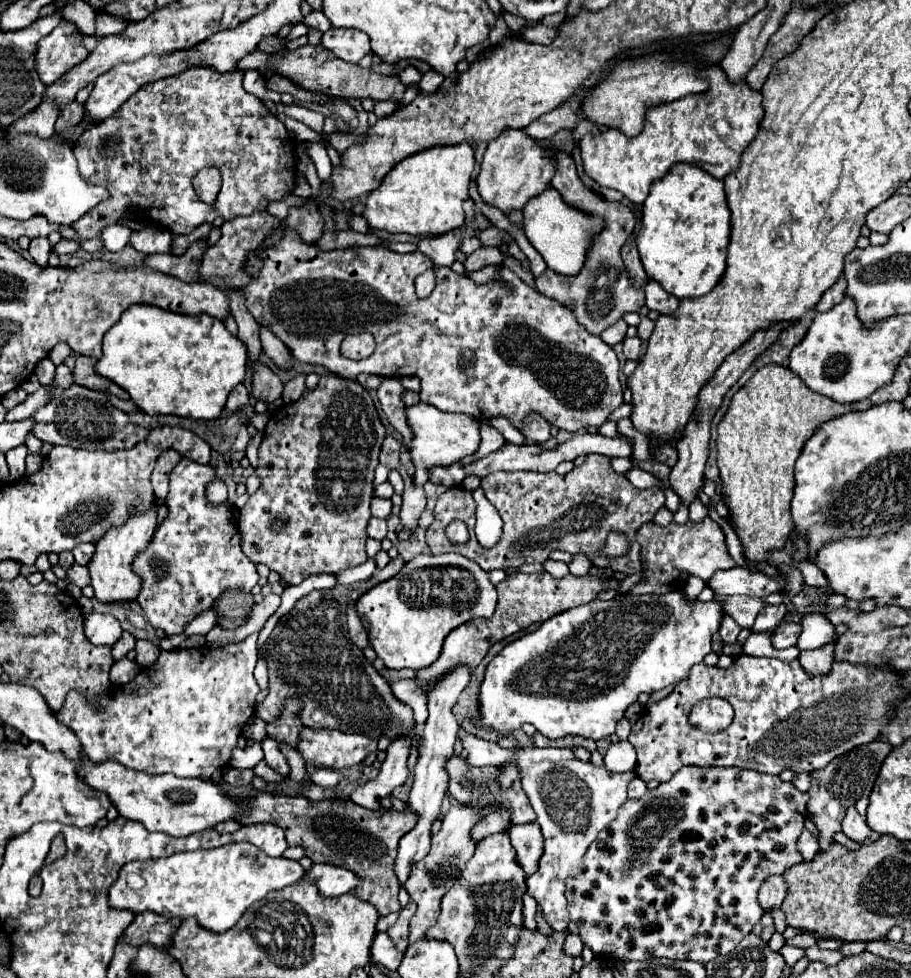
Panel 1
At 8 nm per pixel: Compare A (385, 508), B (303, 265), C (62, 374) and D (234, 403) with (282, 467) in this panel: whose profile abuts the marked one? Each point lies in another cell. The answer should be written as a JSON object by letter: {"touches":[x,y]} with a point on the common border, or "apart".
{"A":{"touches":[370,507]},"B":{"touches":[342,377]},"C":"apart","D":"apart"}

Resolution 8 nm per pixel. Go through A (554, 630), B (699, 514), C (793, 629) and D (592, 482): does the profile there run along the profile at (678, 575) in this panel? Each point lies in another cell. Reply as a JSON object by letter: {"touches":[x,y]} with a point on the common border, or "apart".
{"A":{"touches":[654,594]},"B":{"touches":[698,522]},"C":"apart","D":{"touches":[639,544]}}

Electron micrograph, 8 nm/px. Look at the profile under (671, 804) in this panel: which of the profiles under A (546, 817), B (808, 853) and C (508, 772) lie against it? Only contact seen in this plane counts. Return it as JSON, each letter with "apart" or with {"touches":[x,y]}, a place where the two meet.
{"A":{"touches":[581,858]},"B":{"touches":[798,846]},"C":"apart"}

